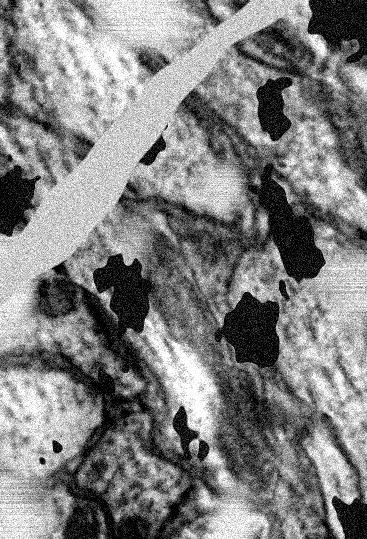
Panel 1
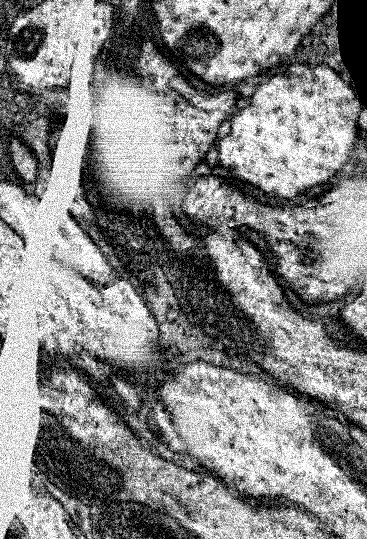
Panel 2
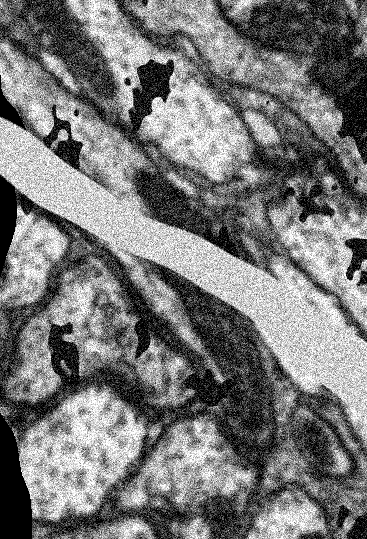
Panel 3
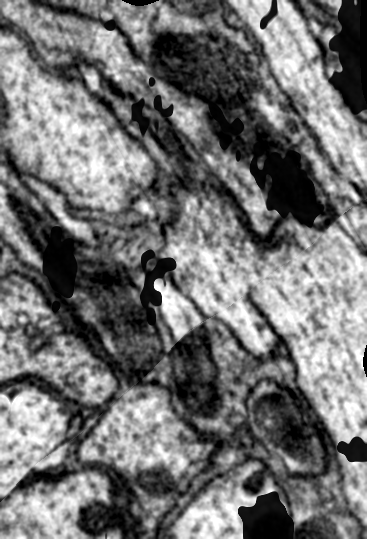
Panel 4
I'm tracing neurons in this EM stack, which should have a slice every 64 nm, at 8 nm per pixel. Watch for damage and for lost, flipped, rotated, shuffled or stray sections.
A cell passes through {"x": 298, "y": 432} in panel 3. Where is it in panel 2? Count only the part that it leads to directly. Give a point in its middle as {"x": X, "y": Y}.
{"x": 22, "y": 159}

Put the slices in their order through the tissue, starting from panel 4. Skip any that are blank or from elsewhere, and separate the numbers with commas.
4, 3, 2, 1

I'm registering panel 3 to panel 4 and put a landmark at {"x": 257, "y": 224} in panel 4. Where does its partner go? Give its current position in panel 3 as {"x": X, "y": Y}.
{"x": 355, "y": 171}

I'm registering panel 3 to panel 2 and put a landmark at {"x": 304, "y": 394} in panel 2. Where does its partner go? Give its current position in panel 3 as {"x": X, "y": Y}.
{"x": 128, "y": 142}

